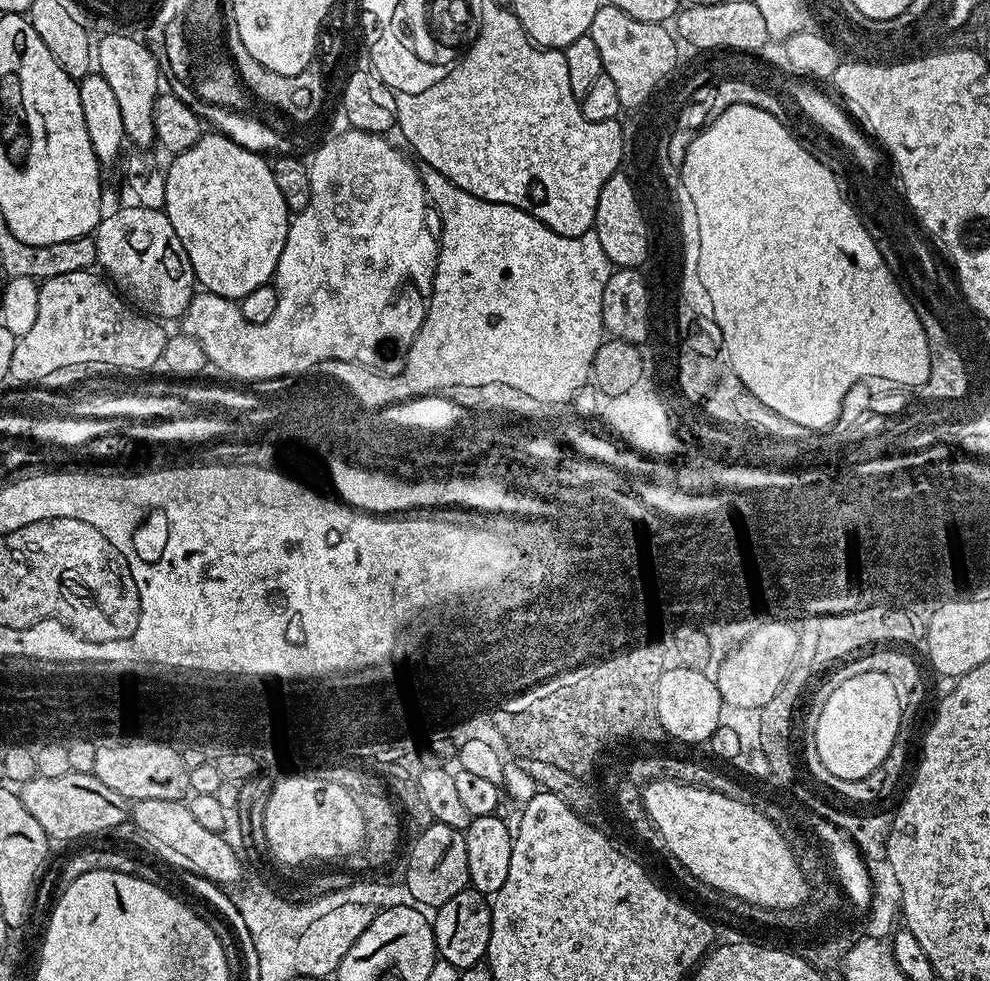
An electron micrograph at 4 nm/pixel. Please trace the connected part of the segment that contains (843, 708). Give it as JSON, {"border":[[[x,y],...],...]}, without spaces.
{"border":[[[860,674],[843,682],[819,707],[816,742],[819,757],[831,774],[856,780],[878,770],[899,730],[900,707],[894,682],[886,674]]]}

